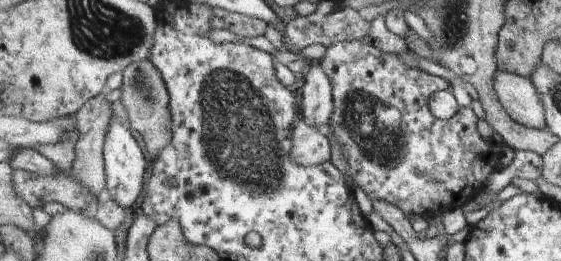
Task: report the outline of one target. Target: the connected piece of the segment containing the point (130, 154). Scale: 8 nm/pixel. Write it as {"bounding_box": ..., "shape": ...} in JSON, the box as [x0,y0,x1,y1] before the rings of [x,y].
{"bounding_box":[104,117,146,210],"shape":[[[115,117],[110,123],[110,131],[106,135],[104,144],[107,191],[111,198],[125,210],[138,201],[138,197],[142,193],[144,177],[146,177],[146,159],[144,159],[140,143],[136,141],[130,128],[126,127],[118,117]]]}

